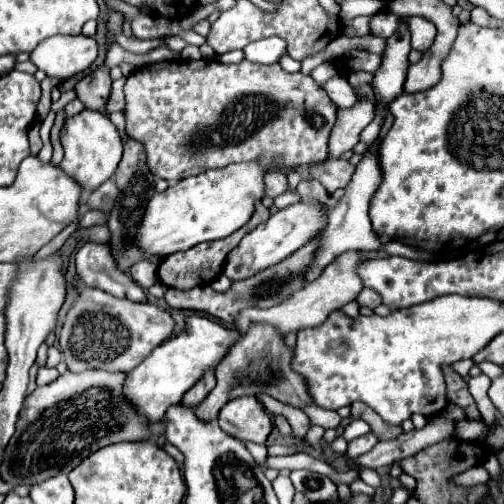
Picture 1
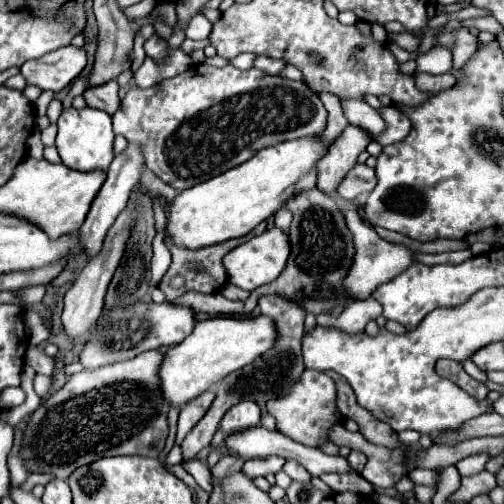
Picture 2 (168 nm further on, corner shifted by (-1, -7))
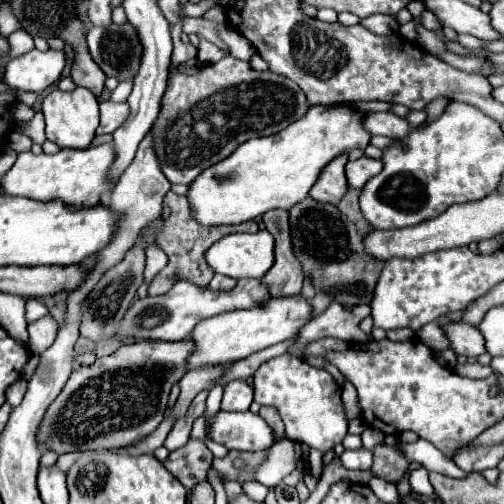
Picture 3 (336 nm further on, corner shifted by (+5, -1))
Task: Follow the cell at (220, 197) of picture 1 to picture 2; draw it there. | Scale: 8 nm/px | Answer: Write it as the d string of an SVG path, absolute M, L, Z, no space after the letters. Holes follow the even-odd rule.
M320 137L280 143L258 151L242 167L234 167L192 189L180 191L172 201L166 217L166 237L178 247L208 247L234 237L248 235L258 223L274 215L282 203L300 189L316 185L316 161L324 155Z

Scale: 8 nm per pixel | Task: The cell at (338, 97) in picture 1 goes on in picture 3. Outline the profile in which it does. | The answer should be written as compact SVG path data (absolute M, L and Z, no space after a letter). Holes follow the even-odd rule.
M368 113L364 127L372 135L384 135L390 139L402 139L410 131L410 123L394 113Z

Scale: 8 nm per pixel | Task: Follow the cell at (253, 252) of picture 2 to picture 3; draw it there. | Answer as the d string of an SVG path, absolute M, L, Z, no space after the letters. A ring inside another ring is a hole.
M262 229L258 233L226 235L206 251L206 263L214 273L220 273L220 275L226 275L232 279L240 279L240 277L260 279L274 263L274 239L266 229Z

